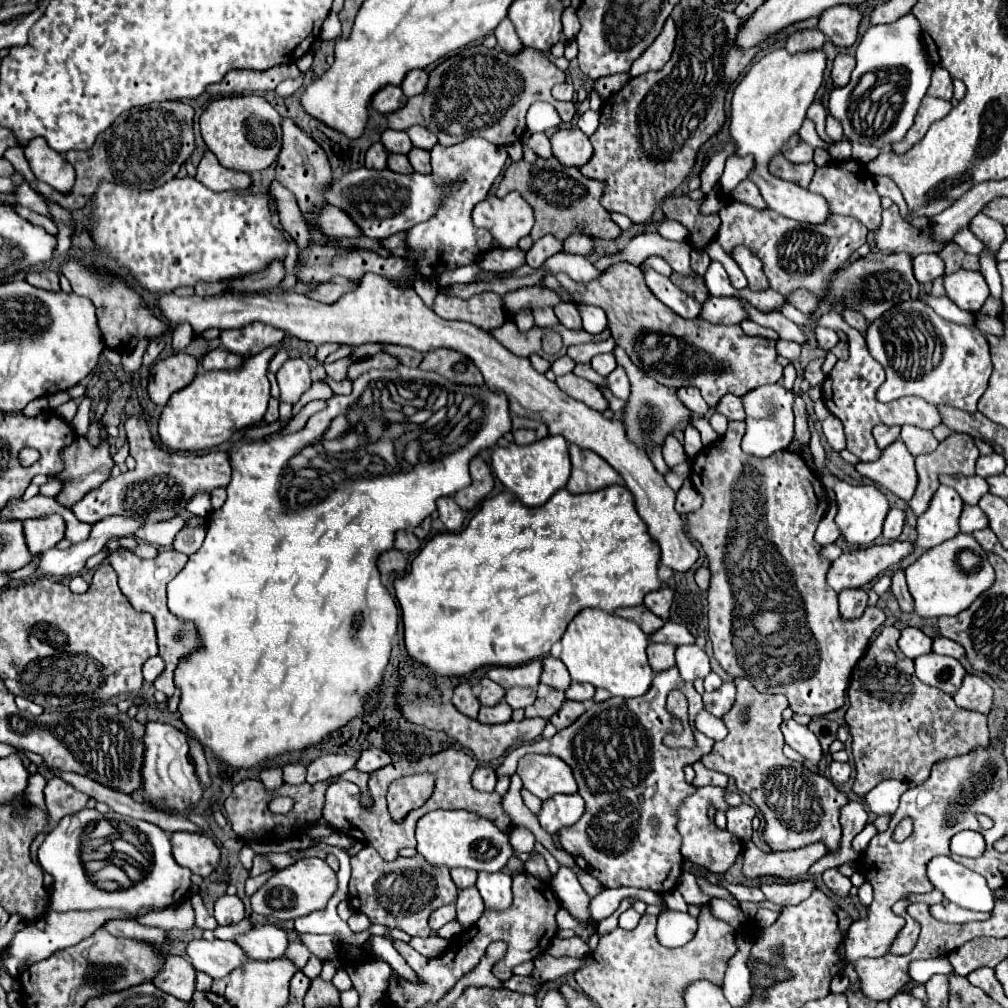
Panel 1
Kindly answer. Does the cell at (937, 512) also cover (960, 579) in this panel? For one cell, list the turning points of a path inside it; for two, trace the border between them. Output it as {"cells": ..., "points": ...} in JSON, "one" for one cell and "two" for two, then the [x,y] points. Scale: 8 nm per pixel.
{"cells":"two","points":[[905,571],[925,552],[928,552],[931,548],[935,549],[935,546],[958,536],[960,533]]}

